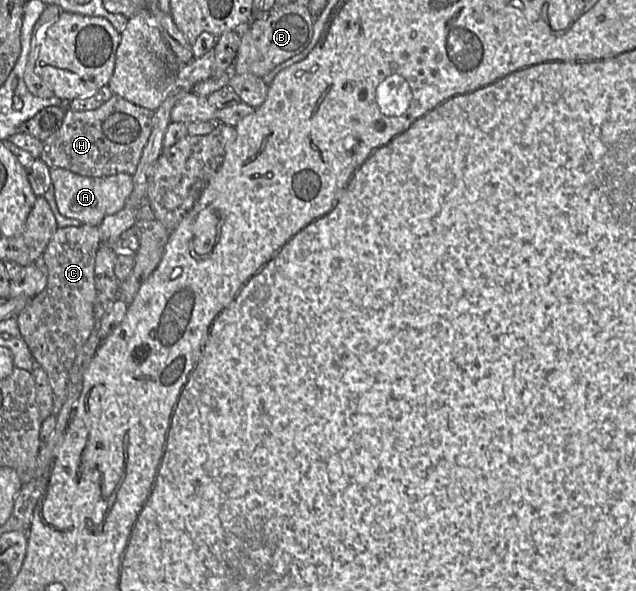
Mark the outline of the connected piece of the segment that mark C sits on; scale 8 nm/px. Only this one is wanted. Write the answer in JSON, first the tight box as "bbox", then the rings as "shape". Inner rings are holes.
{"bbox":[16,224,101,416],"shape":[[[82,224],[58,228],[41,259],[47,270],[46,288],[34,296],[16,316],[20,334],[37,366],[47,373],[53,392],[53,414],[57,416],[67,396],[67,384],[73,363],[96,328],[94,302],[95,260],[101,244],[99,227]]]}

